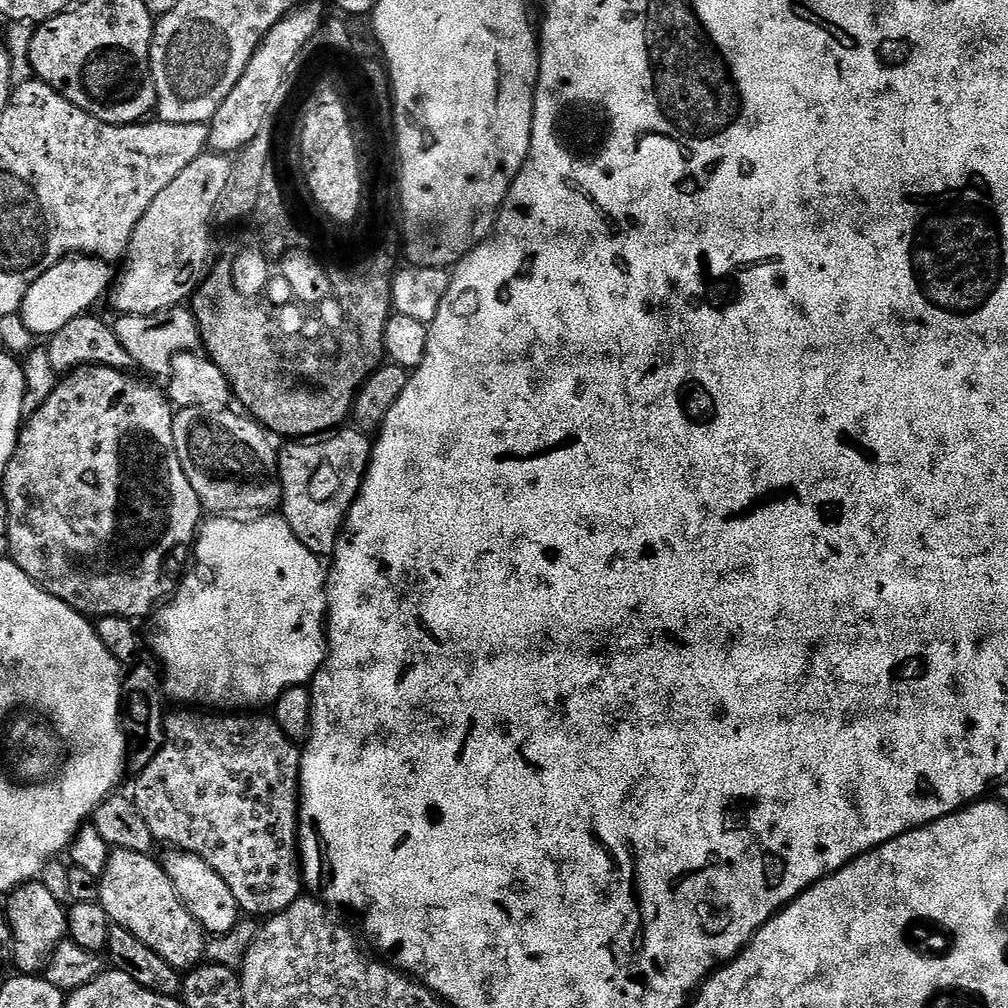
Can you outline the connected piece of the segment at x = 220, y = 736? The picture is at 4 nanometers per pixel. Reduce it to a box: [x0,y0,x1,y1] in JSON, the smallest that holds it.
[130,710,302,918]

